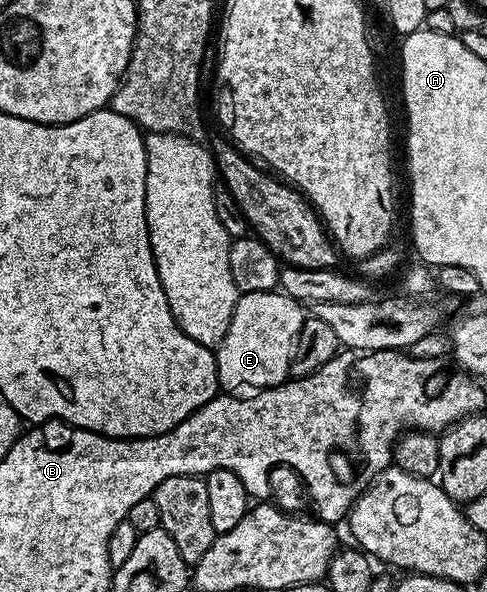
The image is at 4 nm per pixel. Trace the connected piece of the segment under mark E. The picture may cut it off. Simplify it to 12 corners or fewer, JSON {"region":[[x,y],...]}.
{"region":[[243,292],[218,344],[227,393],[285,384],[303,305]]}

